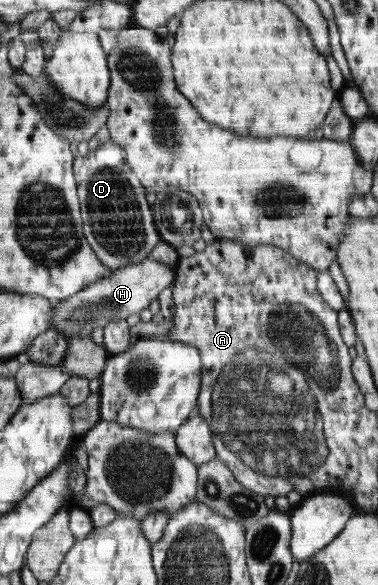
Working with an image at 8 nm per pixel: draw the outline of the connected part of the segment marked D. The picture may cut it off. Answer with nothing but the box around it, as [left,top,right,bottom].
[73,141,165,271]

